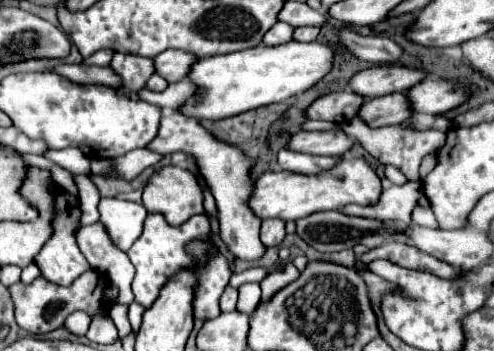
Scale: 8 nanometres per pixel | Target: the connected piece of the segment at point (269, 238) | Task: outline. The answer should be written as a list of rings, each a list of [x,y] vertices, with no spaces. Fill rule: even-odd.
[[[267,219],[261,223],[261,243],[265,247],[281,245],[285,239],[285,223],[279,219]]]

